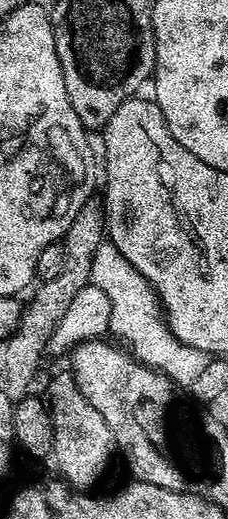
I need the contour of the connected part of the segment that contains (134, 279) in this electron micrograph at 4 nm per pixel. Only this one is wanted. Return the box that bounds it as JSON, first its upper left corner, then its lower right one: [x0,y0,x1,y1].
[90,242,211,386]

